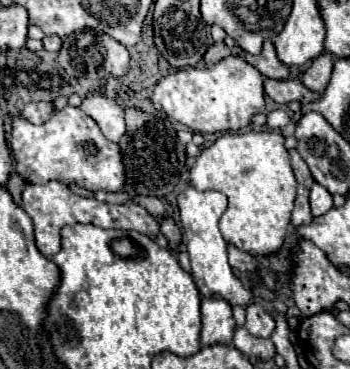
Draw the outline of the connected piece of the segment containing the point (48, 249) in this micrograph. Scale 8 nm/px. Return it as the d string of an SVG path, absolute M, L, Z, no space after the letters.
M49 181L49 183L43 183L43 185L27 183L25 189L23 189L23 203L21 203L21 207L33 219L33 225L35 225L35 243L37 243L37 249L45 257L53 257L59 251L59 247L61 247L59 231L61 231L63 225L91 223L91 225L101 227L101 229L133 229L133 231L139 231L143 235L149 235L151 239L155 237L155 231L159 235L157 221L141 205L131 205L129 207L129 205L101 203L101 201L97 201L93 197L75 195L65 183L59 183L59 181Z

